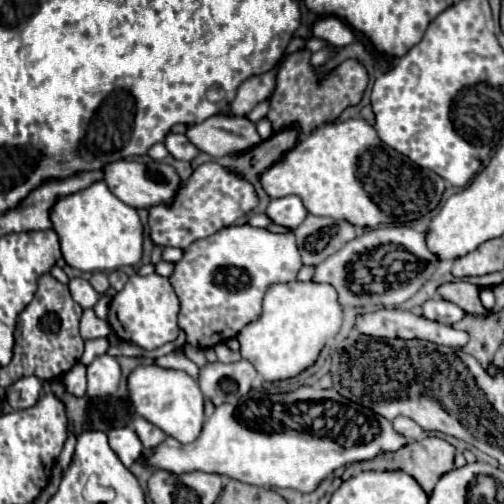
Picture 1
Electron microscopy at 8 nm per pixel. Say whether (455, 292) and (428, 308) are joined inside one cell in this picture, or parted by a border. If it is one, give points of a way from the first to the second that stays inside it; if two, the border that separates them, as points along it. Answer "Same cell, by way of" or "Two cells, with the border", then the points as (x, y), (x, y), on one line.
Two cells, with the border (439, 297), (443, 298), (445, 301), (458, 305), (461, 309), (463, 309), (463, 311), (466, 311), (467, 315)

